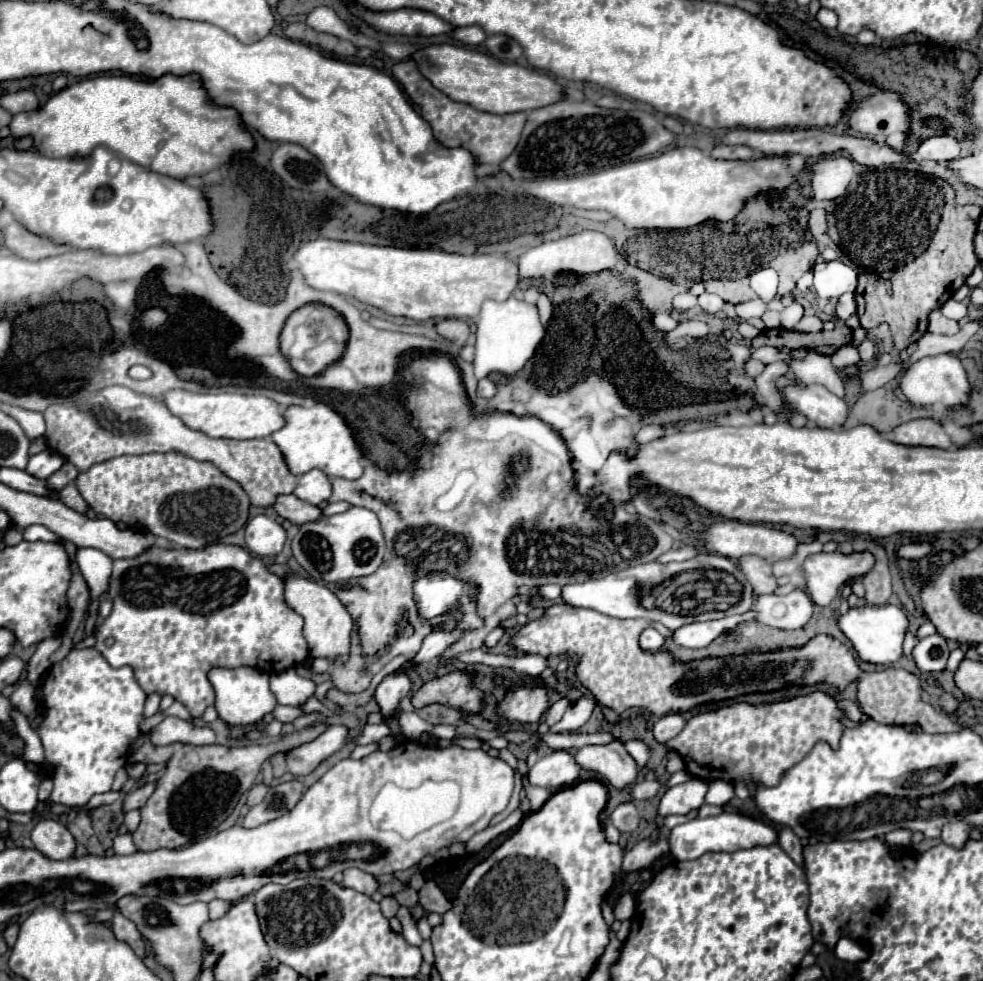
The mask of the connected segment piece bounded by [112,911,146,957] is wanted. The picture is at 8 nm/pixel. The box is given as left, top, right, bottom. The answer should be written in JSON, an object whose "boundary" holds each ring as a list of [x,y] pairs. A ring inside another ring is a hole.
{"boundary":[[[120,911],[114,913],[112,931],[114,931],[114,935],[116,935],[120,941],[126,941],[126,943],[134,949],[134,953],[138,953],[138,957],[144,957],[146,951],[144,951],[144,939],[142,939],[142,935],[138,933],[136,925],[134,925],[130,919],[126,919]]]}

